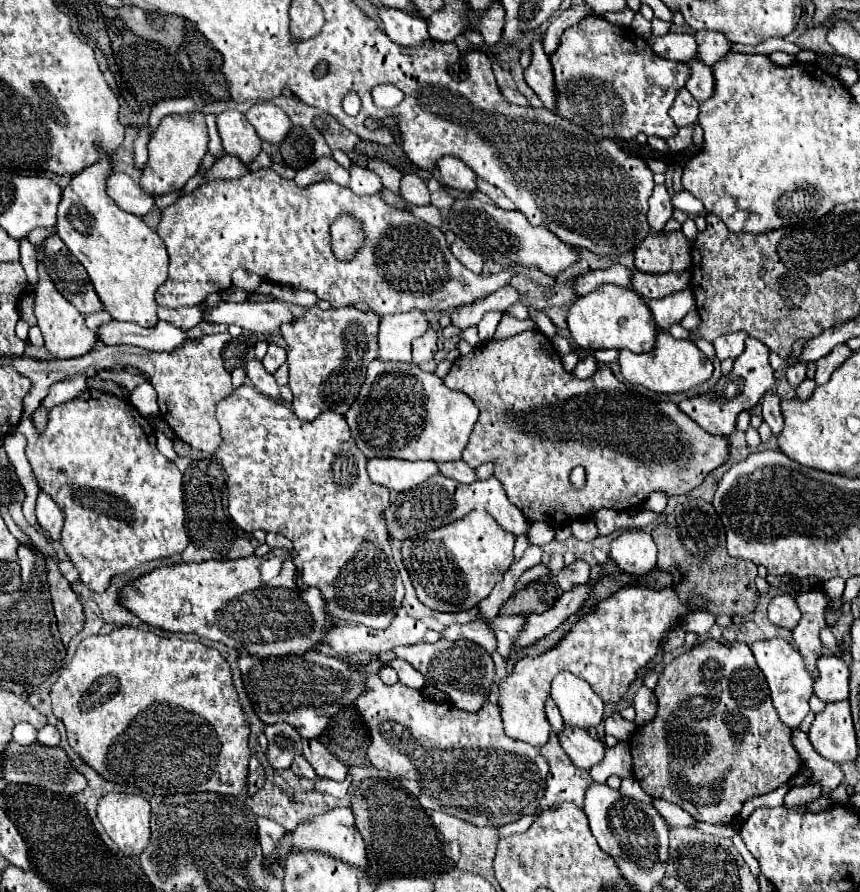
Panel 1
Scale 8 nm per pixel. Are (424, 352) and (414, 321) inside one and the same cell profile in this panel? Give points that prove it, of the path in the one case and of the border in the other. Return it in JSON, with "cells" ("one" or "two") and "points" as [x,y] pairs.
{"cells":"two","points":[[412,361],[411,345],[413,345],[413,341],[415,339],[420,338],[421,335],[424,335],[431,328]]}

